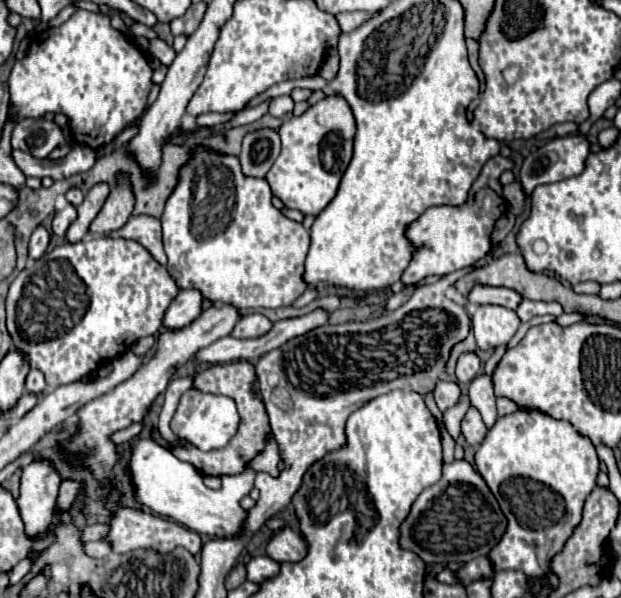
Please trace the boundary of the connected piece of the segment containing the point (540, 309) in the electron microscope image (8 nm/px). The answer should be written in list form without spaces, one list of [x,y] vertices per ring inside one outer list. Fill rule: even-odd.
[[[522,299],[516,313],[518,313],[520,321],[530,321],[534,315],[546,315],[546,313],[558,317],[562,313],[562,307],[558,303],[542,303],[542,301]]]

